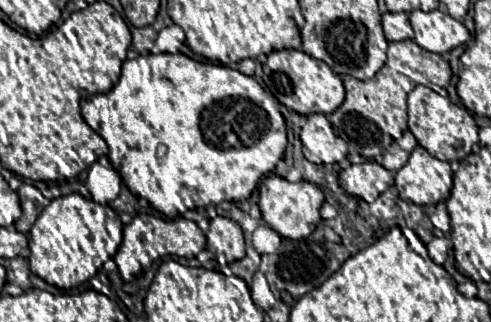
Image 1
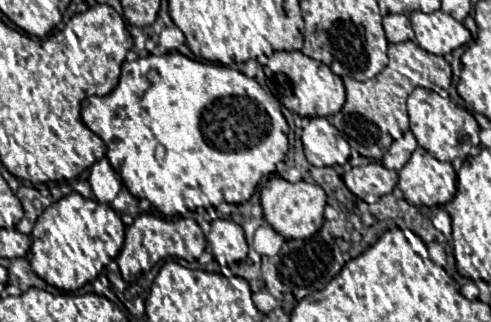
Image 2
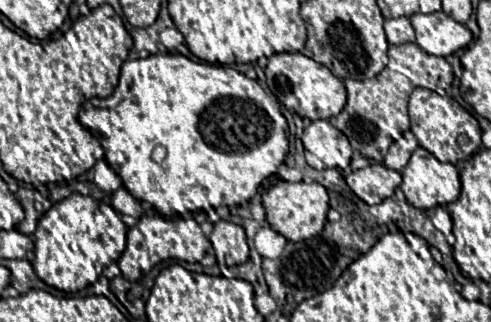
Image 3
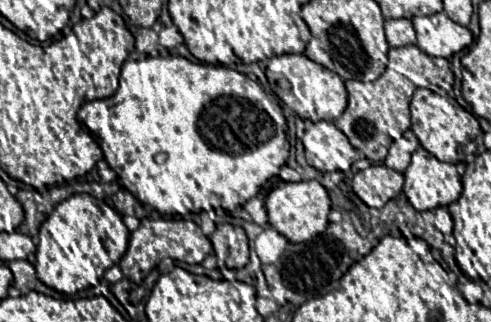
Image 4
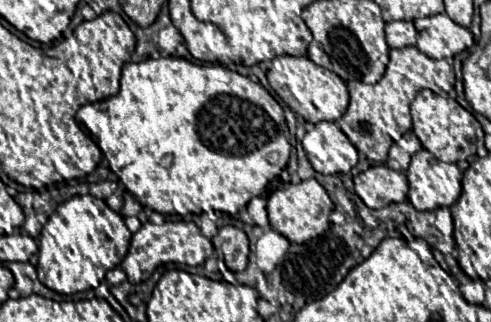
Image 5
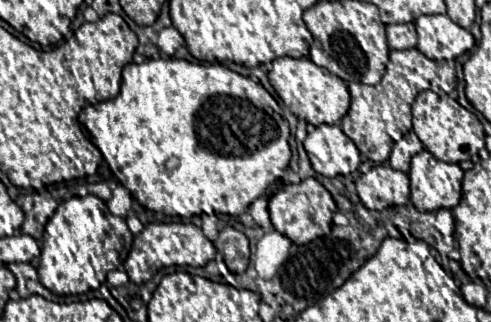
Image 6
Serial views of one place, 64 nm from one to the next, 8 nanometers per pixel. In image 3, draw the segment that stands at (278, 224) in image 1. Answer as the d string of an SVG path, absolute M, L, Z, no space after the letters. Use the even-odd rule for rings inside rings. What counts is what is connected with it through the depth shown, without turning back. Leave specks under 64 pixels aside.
M278 180L272 188L268 188L262 196L262 204L266 208L266 220L268 224L286 236L290 242L302 242L308 238L318 236L324 230L326 224L326 212L330 208L328 192L318 182L286 182Z

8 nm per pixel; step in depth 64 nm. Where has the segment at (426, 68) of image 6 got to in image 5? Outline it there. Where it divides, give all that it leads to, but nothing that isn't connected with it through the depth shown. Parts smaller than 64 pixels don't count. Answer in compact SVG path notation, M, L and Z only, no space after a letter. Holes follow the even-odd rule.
M416 46L390 50L390 64L378 84L370 86L364 82L348 82L350 106L338 120L340 130L368 160L386 162L390 146L410 130L410 104L422 88L448 94L454 88L454 70L446 60L432 60L424 56Z

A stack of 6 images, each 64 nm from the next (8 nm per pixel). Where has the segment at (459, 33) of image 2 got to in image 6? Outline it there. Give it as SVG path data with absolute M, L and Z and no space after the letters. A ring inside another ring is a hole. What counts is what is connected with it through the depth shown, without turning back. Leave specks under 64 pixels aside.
M420 16L416 22L418 50L430 60L454 60L474 48L474 36L448 16Z

